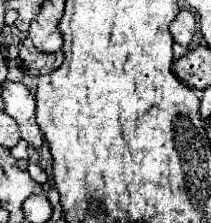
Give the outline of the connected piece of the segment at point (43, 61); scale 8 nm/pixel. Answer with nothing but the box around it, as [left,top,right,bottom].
[16,37,64,77]

